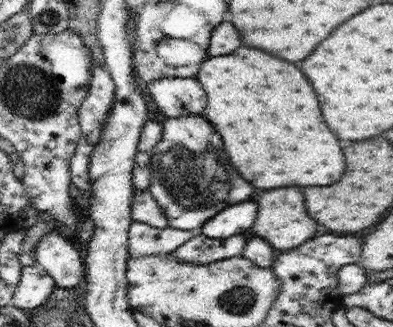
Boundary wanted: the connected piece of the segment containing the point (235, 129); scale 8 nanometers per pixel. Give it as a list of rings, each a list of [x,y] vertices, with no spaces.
[[[241,46],[233,54],[205,60],[201,66],[201,86],[207,92],[205,116],[223,136],[233,168],[253,186],[265,190],[279,186],[329,186],[343,176],[345,160],[339,138],[323,122],[317,94],[297,66],[257,48]]]

